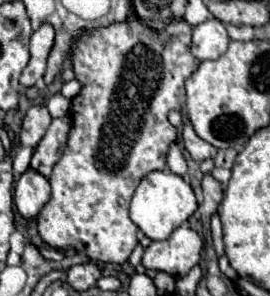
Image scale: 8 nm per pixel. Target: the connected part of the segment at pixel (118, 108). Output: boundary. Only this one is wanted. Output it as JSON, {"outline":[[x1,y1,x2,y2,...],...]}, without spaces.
{"outline":[[131,16,129,20,113,22,113,24,103,26,103,28,83,30,77,38,73,38,73,42,71,42,71,64,73,64,75,78,81,82,81,92,71,100,71,108,69,108,71,130,69,130,69,136,67,136,67,146,65,146,59,162,53,166,53,172,49,176,51,198,49,198,47,206,41,210,39,222,37,222,39,224,39,236,51,248,55,248,55,250,75,250,77,254,85,254,93,262,105,262,105,264,107,262,123,264,123,262,129,260,133,248,139,244,139,240,137,240,137,226,129,218,129,202,131,202,131,196,133,196,135,188,139,186,141,178,145,178,151,170,165,170,165,166,167,166,169,146,177,140,177,128,171,126,171,122,167,120,167,114,171,110,181,110,183,108,183,104,185,104,185,80,197,70,195,58,193,58,189,48,191,48,191,26,185,22,185,18,171,20,165,26,165,30,155,32,155,30,143,26,143,22,139,22,137,16]]}

